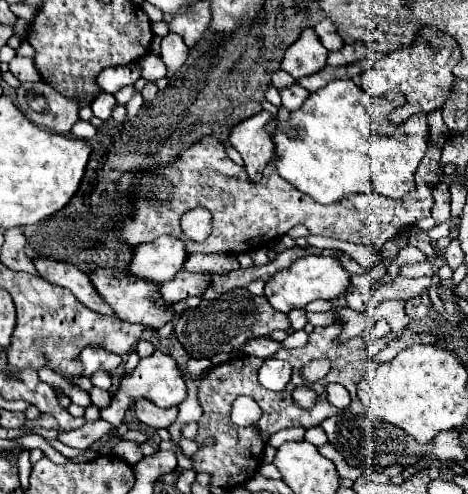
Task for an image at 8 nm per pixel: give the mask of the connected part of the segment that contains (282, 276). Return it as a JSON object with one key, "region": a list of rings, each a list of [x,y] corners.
{"region":[[[305,255],[305,257],[299,257],[289,269],[277,271],[273,275],[273,279],[265,285],[265,297],[269,299],[273,309],[281,313],[289,313],[291,309],[305,307],[307,303],[317,301],[317,299],[327,299],[327,301],[335,299],[337,295],[349,291],[351,287],[349,279],[351,275],[341,265],[339,259],[325,257],[325,255]]]}

